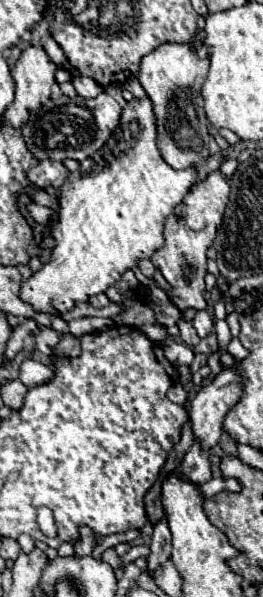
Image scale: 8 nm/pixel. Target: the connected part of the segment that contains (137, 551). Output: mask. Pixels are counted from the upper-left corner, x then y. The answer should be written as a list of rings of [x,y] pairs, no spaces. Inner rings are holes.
[[[132,546],[122,558],[120,558],[120,566],[126,568],[128,562],[134,562],[136,558],[146,558],[150,554],[150,548],[148,546]]]

